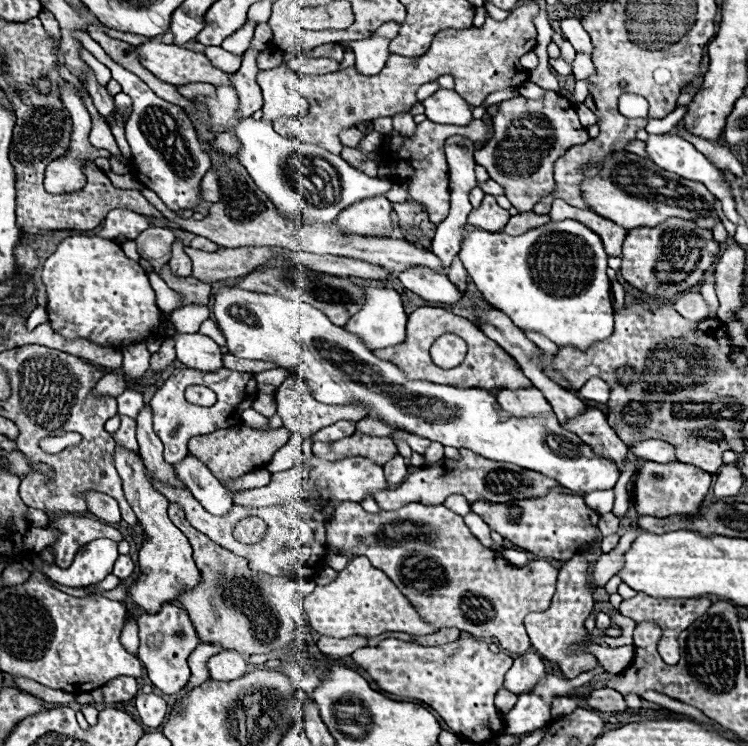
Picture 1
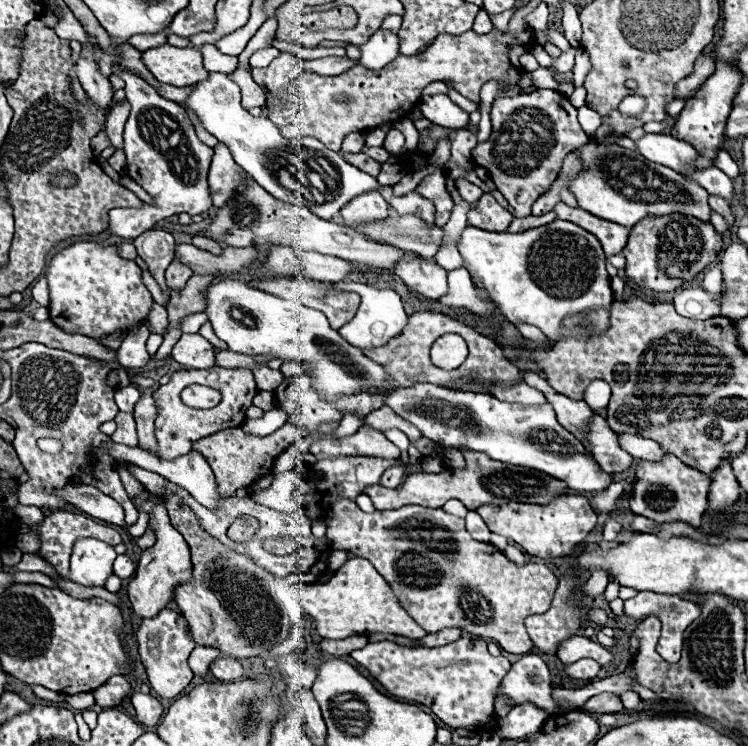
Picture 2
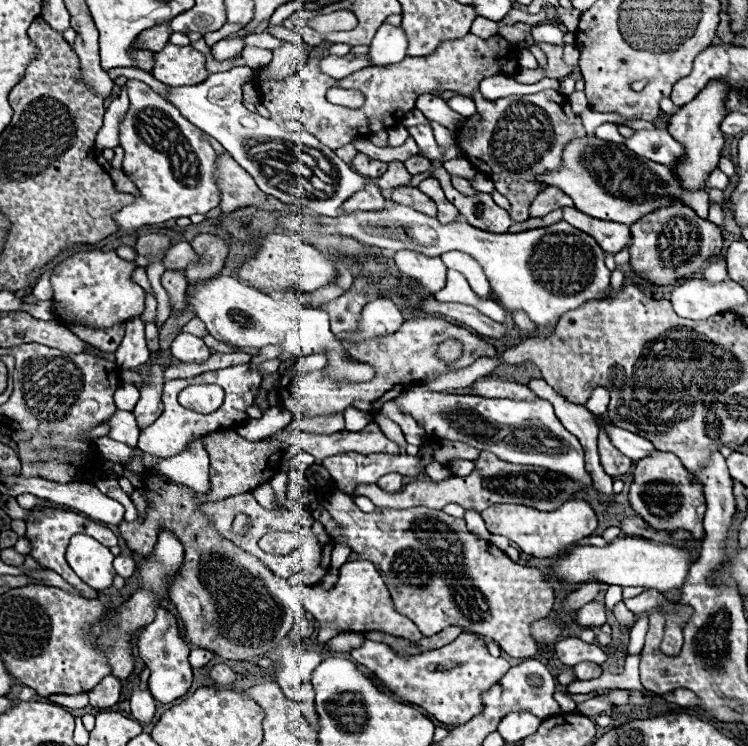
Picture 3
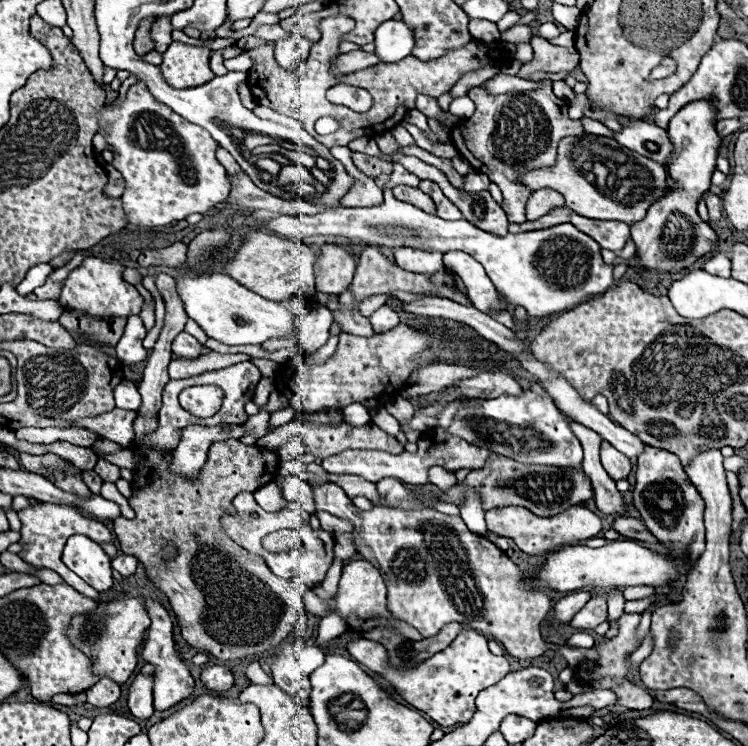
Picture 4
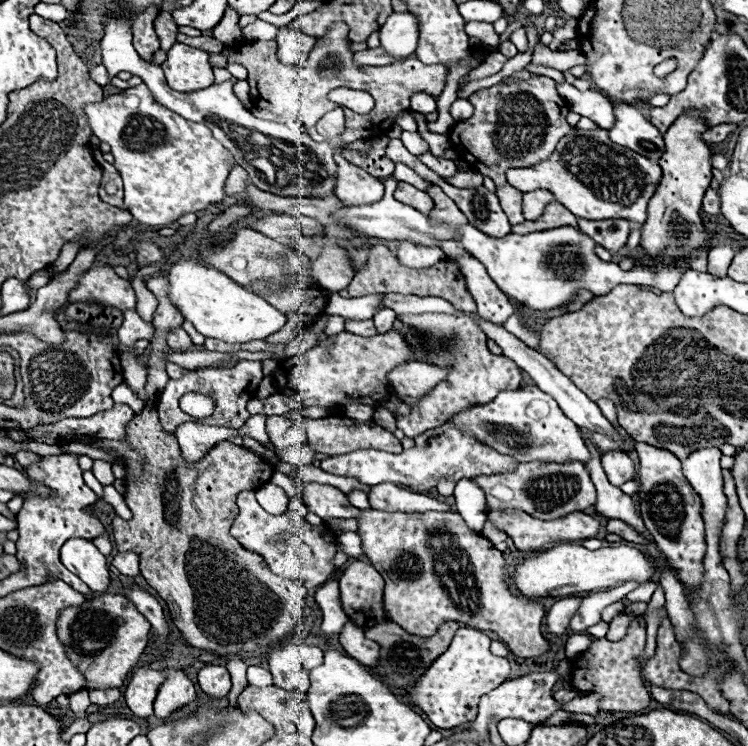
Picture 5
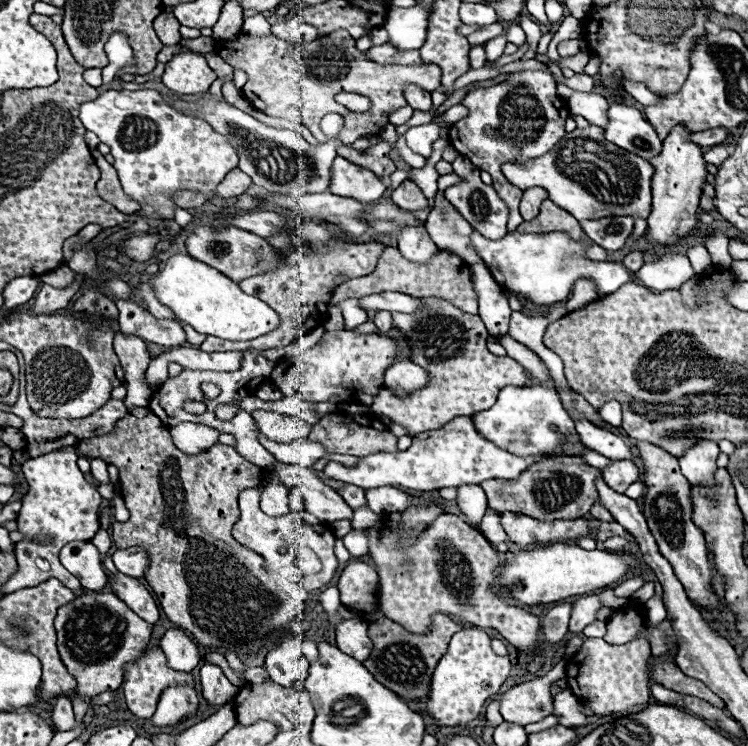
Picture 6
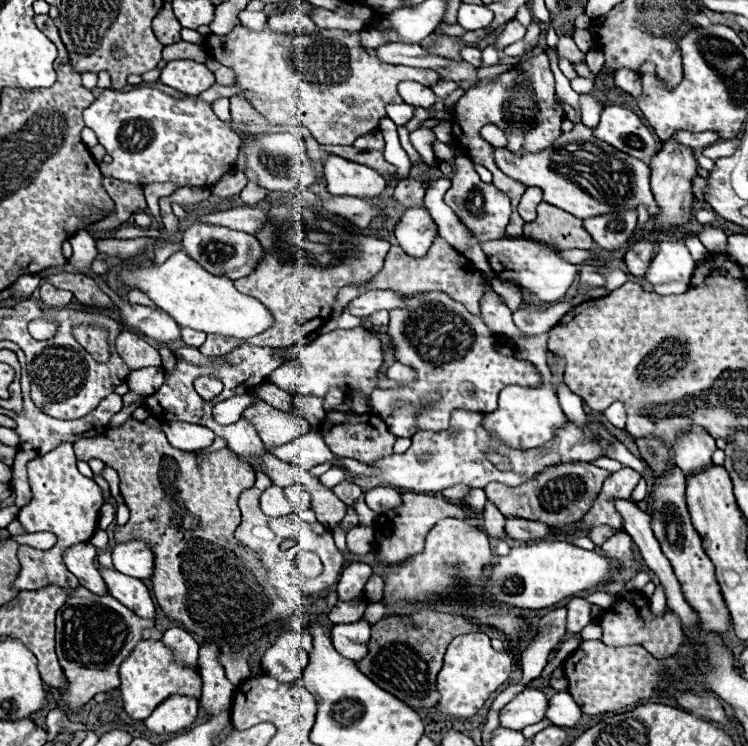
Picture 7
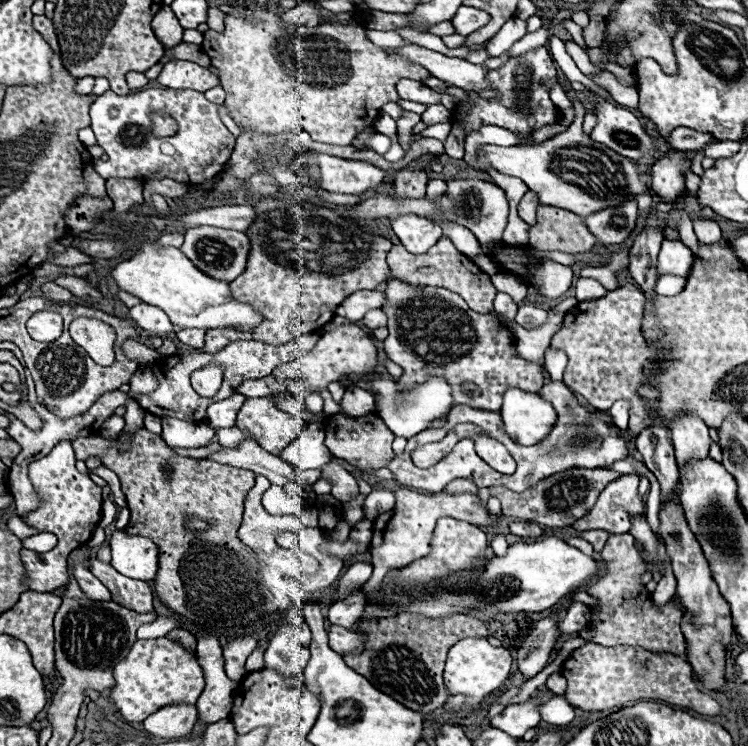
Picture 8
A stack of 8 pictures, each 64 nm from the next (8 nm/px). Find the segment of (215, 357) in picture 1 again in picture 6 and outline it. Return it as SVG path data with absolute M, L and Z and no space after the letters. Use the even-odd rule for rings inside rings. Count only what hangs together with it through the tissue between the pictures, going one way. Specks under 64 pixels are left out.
M114 300L120 316L120 332L140 336L148 342L162 344L168 348L182 346L186 342L186 334L176 320L156 320L146 308L140 308L134 300Z

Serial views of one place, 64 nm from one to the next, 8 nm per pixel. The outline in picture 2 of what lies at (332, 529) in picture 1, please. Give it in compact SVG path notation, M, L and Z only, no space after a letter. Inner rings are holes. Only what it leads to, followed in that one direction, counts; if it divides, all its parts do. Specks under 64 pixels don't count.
M336 500L336 502L332 504L328 516L326 516L326 524L328 524L326 538L328 538L330 546L336 548L336 550L346 550L346 552L352 552L354 556L360 556L360 558L370 560L370 562L378 568L378 572L384 576L384 580L388 580L390 588L396 592L396 598L398 598L400 606L404 606L406 612L408 612L426 632L440 632L440 628L460 628L460 630L466 630L466 632L470 632L470 634L474 634L474 636L480 636L480 638L484 638L484 640L490 638L490 640L498 642L498 646L500 646L502 650L510 652L510 654L522 654L522 656L524 656L524 654L532 652L534 644L532 644L532 640L528 638L524 620L526 620L528 616L532 616L532 614L544 614L544 612L552 606L554 590L556 590L556 586L558 586L558 578L556 578L544 564L524 564L524 566L516 566L516 564L510 562L500 550L496 550L492 544L474 540L474 538L470 536L470 532L464 528L464 518L450 516L450 514L446 514L442 508L434 510L434 508L424 508L424 506L408 506L408 508L400 508L400 510L396 510L396 512L372 512L372 514L366 514L366 512L362 512L362 510L356 506L354 500ZM426 536L436 536L436 538L430 538L430 540L436 540L436 542L432 542L432 544L436 544L436 546L432 546L432 550L426 550L426 552L424 552L424 544L426 544L424 538L426 538Z

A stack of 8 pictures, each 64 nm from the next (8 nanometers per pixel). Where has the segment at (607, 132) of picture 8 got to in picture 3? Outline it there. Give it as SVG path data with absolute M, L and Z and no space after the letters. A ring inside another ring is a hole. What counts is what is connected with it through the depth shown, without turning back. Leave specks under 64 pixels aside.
M664 128L636 130L630 138L626 138L624 144L632 152L664 166L674 166L684 156L682 144L678 144Z

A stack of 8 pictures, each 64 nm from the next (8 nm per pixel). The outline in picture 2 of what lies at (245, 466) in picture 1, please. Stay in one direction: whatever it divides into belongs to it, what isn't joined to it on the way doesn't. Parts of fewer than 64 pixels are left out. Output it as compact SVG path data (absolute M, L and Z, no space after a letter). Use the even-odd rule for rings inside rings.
M284 424L274 434L258 438L258 436L244 434L240 428L228 428L228 430L220 430L200 438L192 444L192 449L206 456L218 482L218 494L226 498L226 496L232 496L236 490L248 488L252 482L260 480L262 476L272 474L272 464L276 456L280 456L280 452L284 452L294 442L298 430L300 428L296 428L296 424Z

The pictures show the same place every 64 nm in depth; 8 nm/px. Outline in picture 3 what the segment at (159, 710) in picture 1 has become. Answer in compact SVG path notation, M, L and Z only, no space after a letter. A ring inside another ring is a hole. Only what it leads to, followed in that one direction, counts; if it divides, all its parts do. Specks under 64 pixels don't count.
M144 686L144 688L136 688L130 696L130 710L132 710L132 716L138 720L138 722L150 722L154 718L154 712L156 712L156 700L152 698L150 690Z

